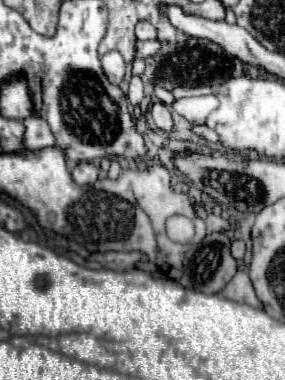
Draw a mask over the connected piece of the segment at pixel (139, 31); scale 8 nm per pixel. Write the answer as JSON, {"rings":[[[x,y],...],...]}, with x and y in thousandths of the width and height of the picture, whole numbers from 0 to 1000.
{"rings":[[[509,53],[474,68],[474,89],[481,89],[481,105],[544,105],[551,100],[544,68],[523,63],[523,58],[509,58]]]}

